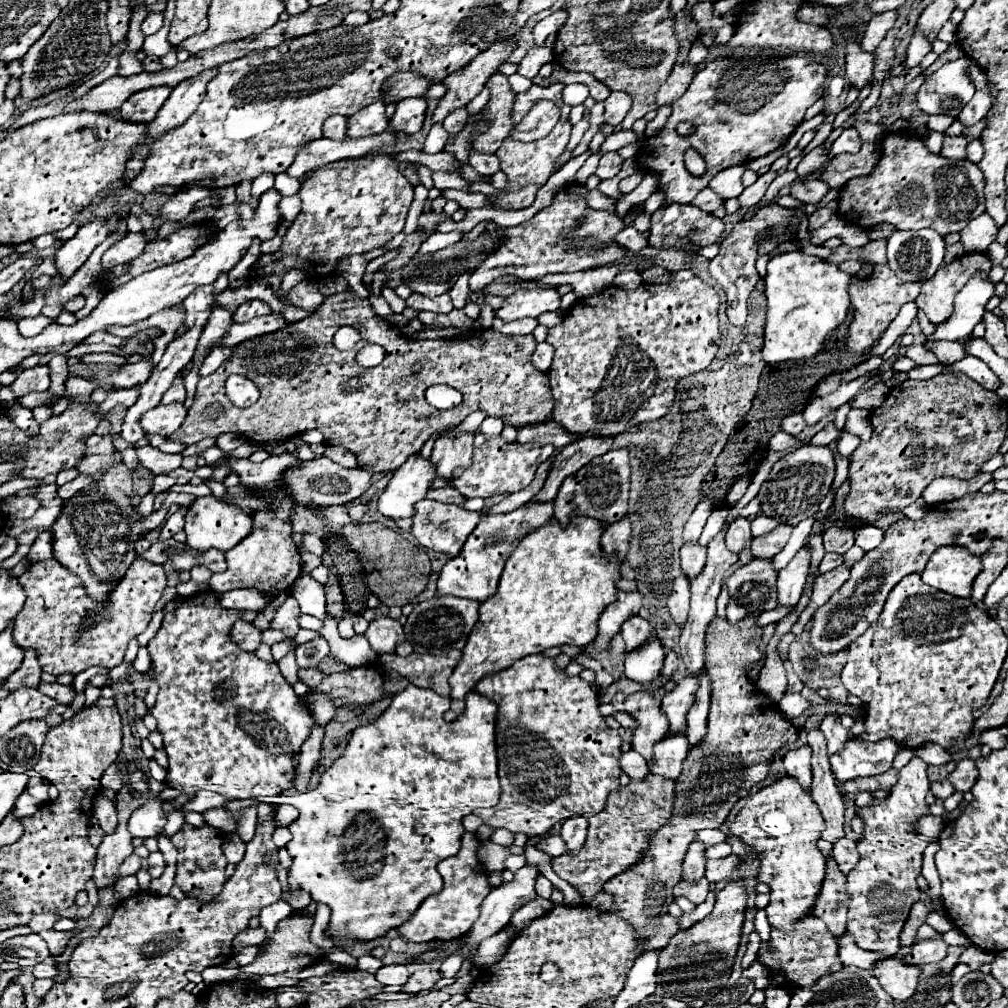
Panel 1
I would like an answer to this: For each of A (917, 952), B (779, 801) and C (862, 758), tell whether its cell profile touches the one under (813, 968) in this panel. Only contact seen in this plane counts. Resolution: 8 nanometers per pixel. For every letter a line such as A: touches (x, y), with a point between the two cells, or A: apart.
A: apart
B: touches (793, 926)
C: apart

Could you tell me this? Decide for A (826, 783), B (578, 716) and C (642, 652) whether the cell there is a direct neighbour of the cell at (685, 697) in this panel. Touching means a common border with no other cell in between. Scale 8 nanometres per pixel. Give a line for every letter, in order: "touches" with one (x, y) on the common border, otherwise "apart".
A: apart
B: apart
C: apart

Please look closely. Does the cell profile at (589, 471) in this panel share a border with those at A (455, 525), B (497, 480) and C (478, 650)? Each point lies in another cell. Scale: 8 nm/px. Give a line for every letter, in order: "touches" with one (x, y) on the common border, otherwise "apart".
A: apart
B: apart
C: touches (579, 515)

